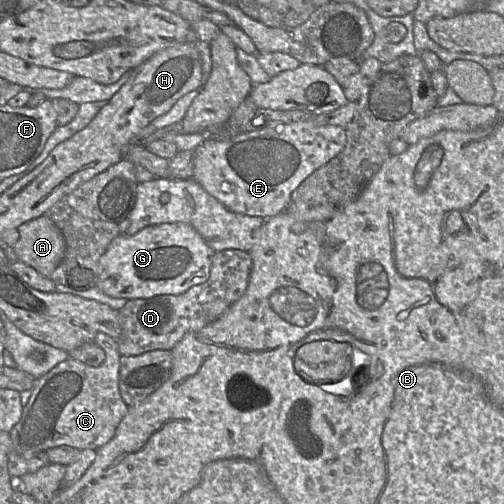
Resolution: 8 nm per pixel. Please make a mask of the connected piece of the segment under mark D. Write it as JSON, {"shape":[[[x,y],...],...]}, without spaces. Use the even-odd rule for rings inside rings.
{"shape":[[[226,249],[212,257],[206,282],[192,286],[179,295],[162,294],[151,298],[128,300],[118,310],[121,332],[117,338],[121,356],[140,355],[152,350],[171,350],[185,334],[217,320],[246,291],[252,259],[248,251]]]}

